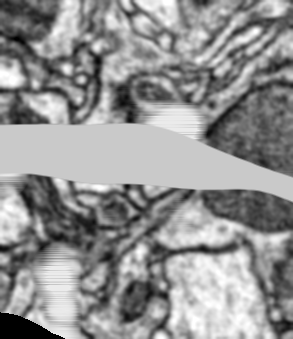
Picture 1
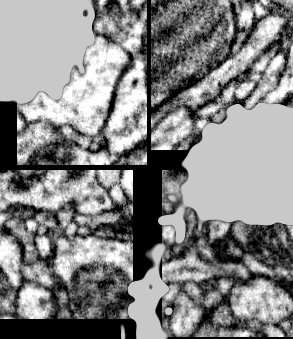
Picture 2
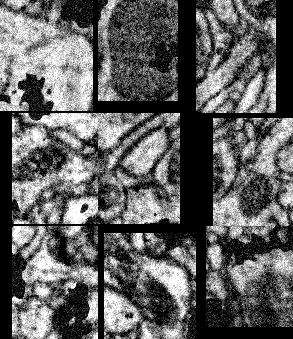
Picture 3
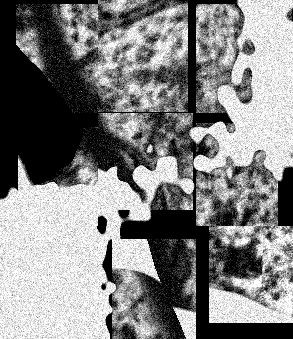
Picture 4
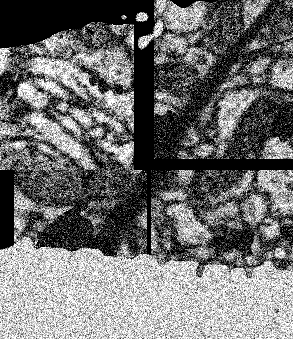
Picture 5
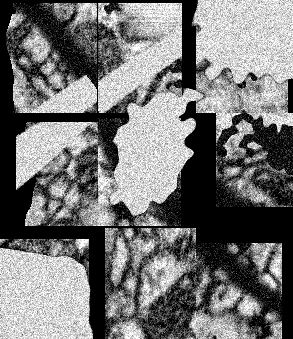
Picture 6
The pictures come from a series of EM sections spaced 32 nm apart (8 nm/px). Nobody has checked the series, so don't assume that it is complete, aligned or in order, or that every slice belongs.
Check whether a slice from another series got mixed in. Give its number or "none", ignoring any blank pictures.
4

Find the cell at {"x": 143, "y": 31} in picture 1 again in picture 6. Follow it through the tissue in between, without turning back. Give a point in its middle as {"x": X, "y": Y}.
{"x": 57, "y": 187}

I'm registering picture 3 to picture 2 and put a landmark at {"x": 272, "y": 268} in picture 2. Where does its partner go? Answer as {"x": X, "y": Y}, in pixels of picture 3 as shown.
{"x": 116, "y": 277}

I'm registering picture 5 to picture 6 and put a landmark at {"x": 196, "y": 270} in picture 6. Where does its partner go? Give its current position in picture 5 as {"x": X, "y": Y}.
{"x": 223, "y": 175}

